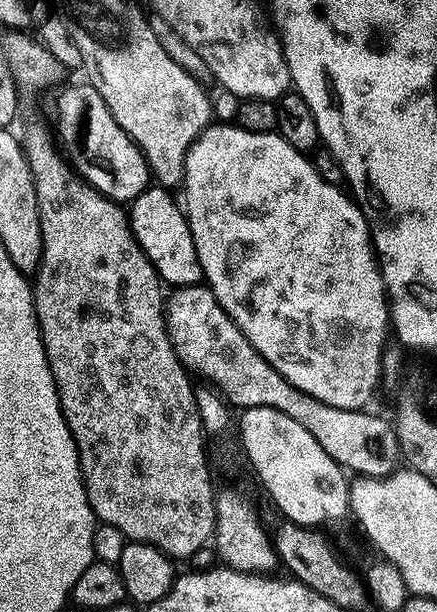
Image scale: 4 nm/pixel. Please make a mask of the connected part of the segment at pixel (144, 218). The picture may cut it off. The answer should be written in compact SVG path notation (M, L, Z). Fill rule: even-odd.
M147 188L135 198L128 210L129 225L139 247L170 290L195 289L205 280L203 263L199 263L199 251L195 251L195 239L191 235L184 208L179 204L178 198L176 201L173 196L174 194L167 189Z

